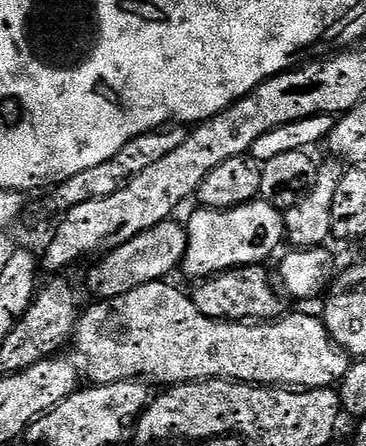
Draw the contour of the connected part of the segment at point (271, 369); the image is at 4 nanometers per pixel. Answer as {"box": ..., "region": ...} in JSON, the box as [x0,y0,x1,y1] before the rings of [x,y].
{"box":[74,280,350,389],"region":[[[167,280],[146,283],[134,291],[126,291],[126,295],[97,300],[97,305],[89,304],[81,312],[74,346],[84,356],[83,368],[89,382],[105,385],[147,379],[171,387],[191,381],[244,381],[247,385],[326,389],[335,386],[346,375],[350,358],[333,341],[319,316],[292,311],[267,323],[215,321],[194,307],[187,292],[168,284],[172,283]]]}

